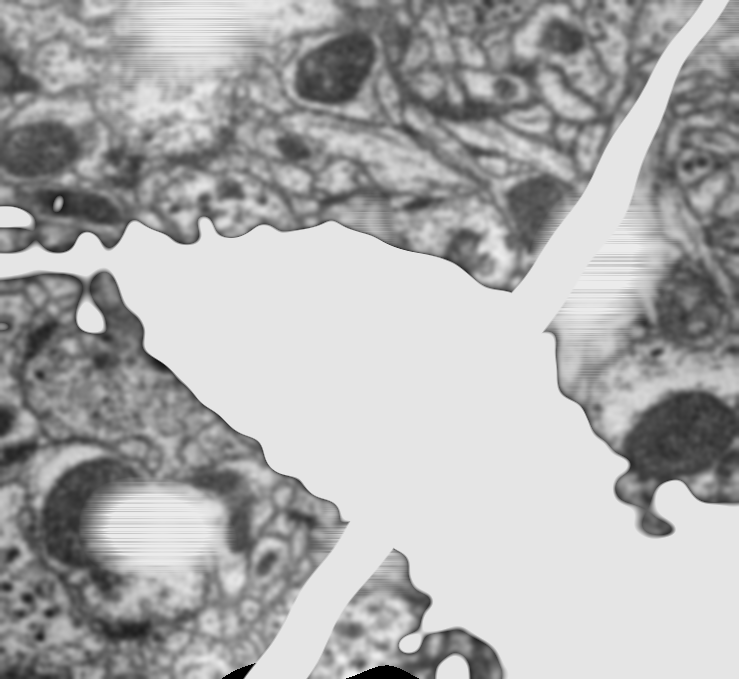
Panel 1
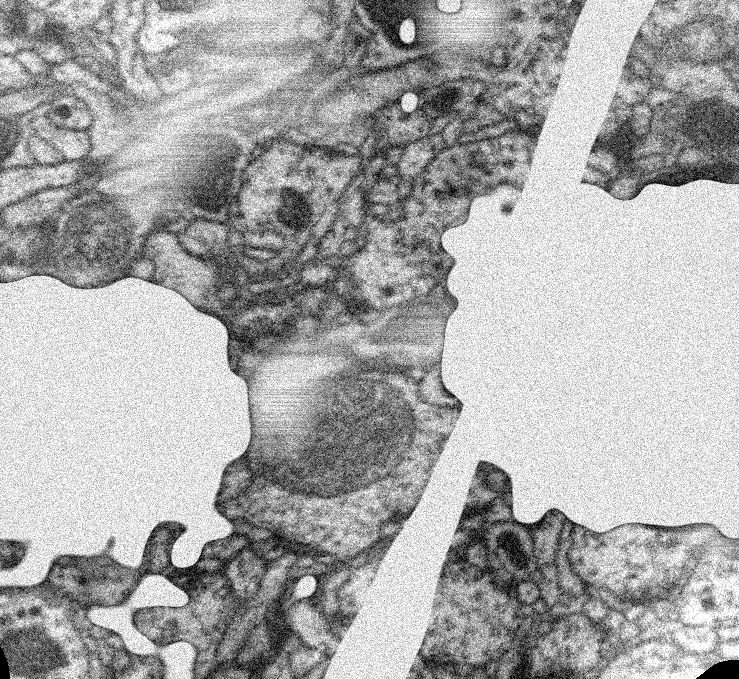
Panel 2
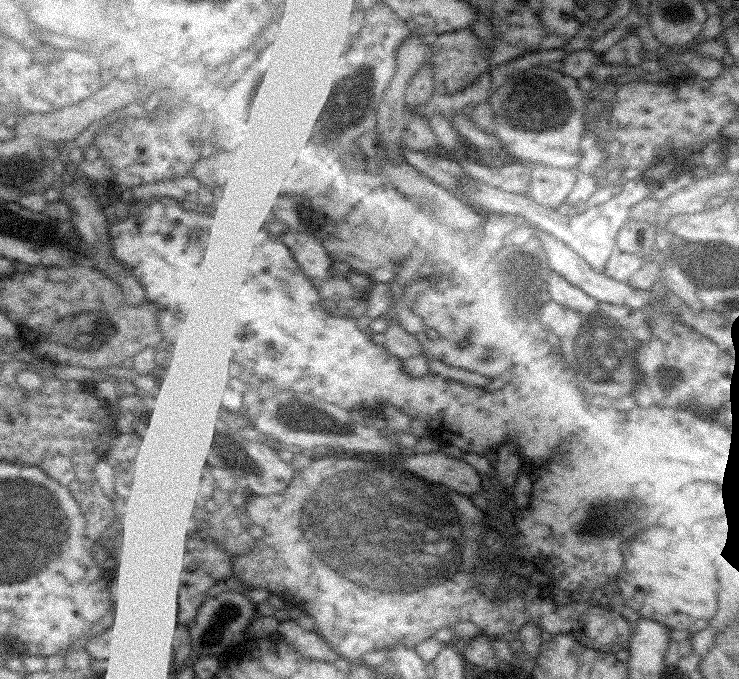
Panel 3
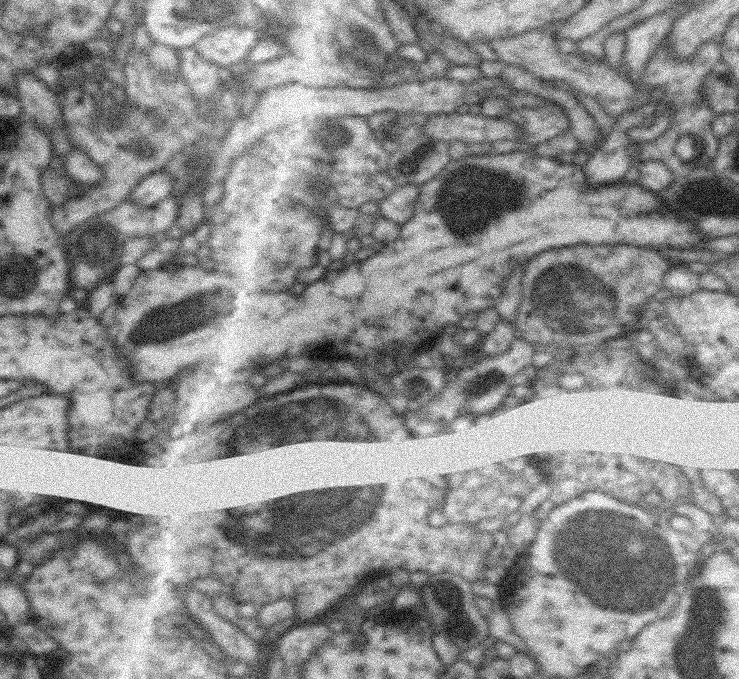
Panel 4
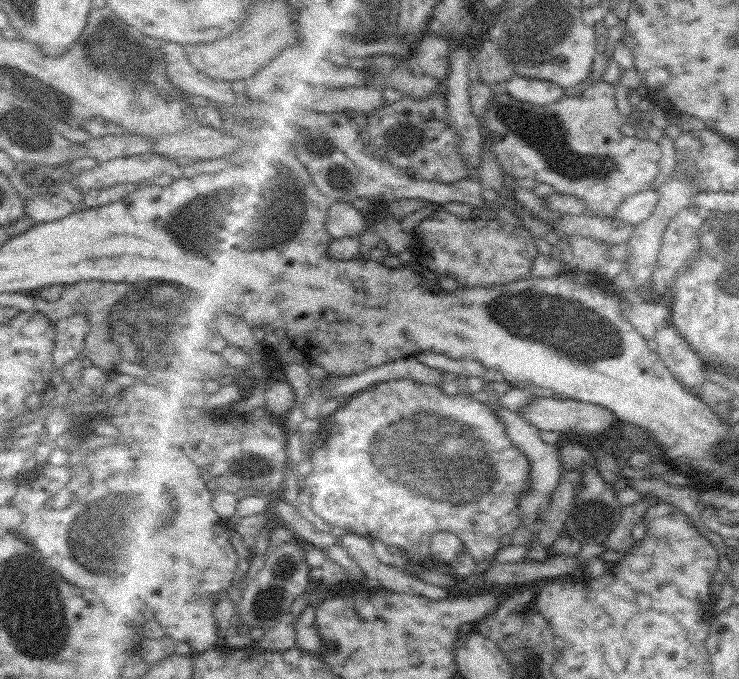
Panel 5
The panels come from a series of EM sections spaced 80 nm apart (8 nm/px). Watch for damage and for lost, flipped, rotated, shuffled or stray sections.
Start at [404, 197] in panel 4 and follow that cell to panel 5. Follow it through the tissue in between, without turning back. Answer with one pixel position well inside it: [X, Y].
[342, 221]

